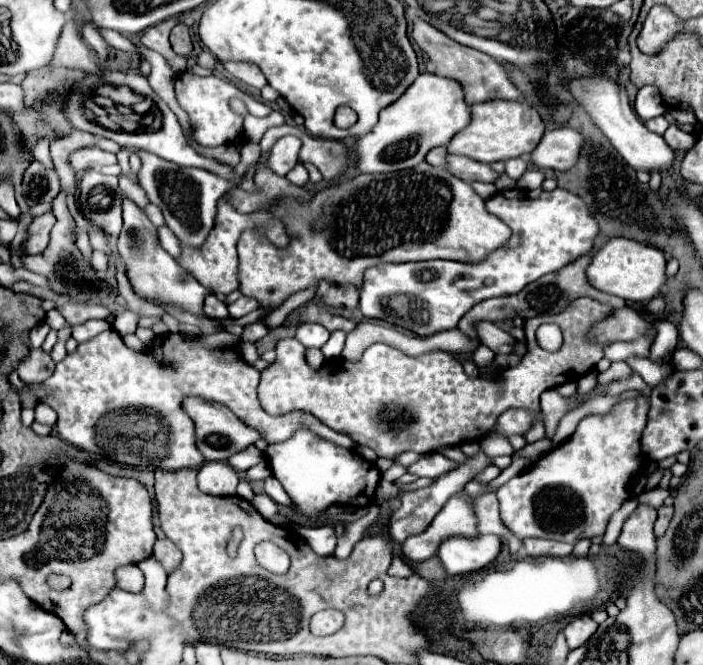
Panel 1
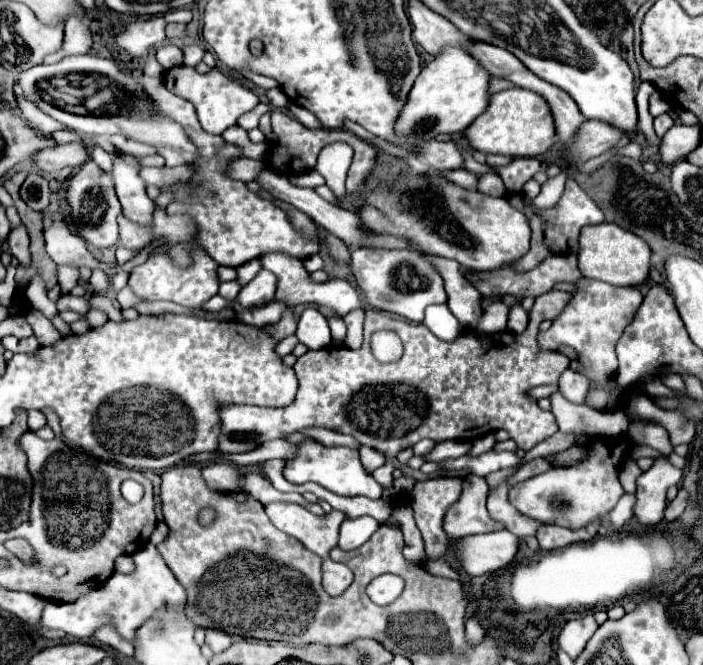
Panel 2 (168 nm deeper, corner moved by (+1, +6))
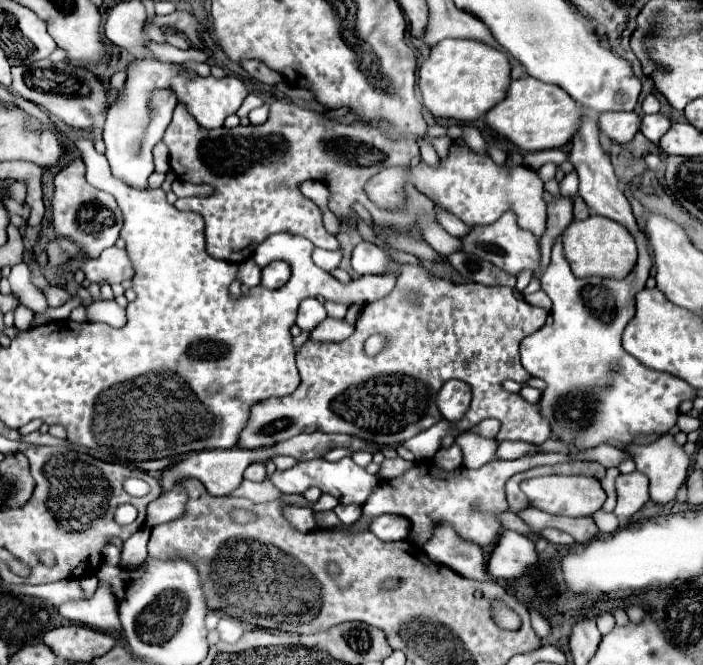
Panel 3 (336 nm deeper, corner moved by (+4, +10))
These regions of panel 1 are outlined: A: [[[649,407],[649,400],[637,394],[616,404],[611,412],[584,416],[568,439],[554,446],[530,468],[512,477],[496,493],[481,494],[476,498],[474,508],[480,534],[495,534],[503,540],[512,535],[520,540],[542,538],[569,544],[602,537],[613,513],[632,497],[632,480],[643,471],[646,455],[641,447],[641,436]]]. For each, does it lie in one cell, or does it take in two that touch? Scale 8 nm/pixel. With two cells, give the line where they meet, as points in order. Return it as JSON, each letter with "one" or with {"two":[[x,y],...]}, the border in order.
{"A":{"two":[[496,493],[500,518],[511,534]]}}

